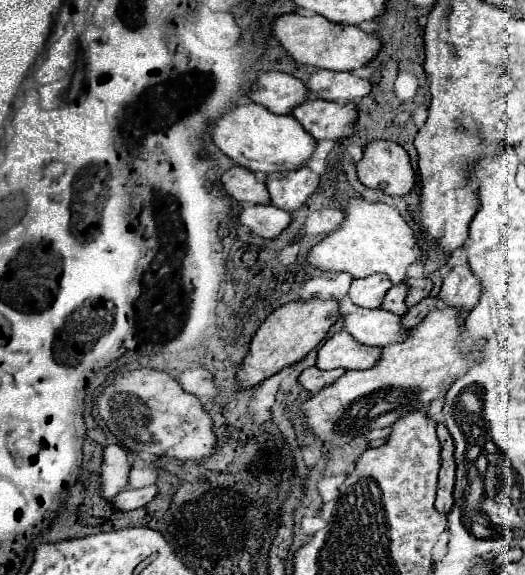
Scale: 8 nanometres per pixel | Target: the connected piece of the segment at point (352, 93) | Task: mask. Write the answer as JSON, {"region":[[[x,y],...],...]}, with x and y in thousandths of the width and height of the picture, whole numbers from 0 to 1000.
{"region":[[[606,122],[583,143],[594,170],[613,174],[663,174],[686,177],[693,167],[709,160],[705,139],[682,136],[670,125],[636,125],[636,122]]]}

